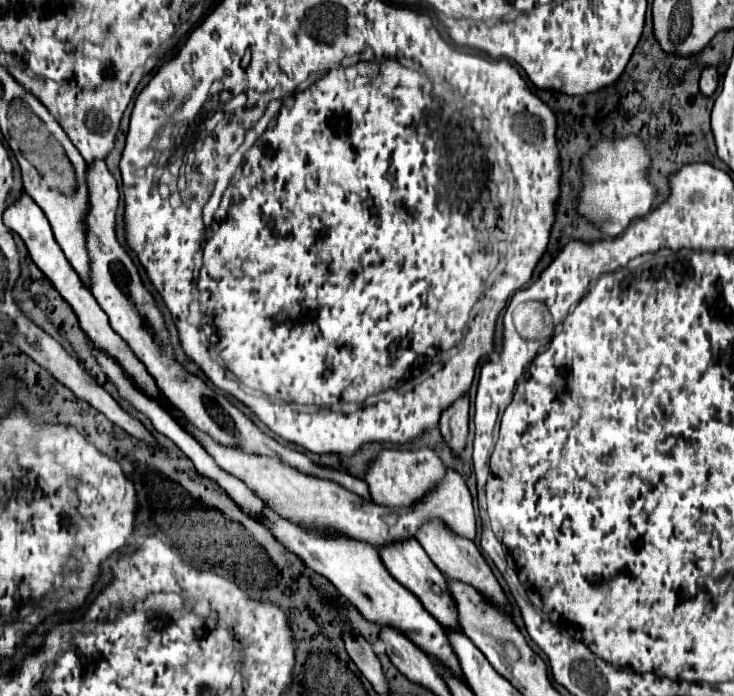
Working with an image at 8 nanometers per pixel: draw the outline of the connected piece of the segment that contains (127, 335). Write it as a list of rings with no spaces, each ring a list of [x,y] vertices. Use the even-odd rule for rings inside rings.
[[[96,161],[94,165],[88,165],[86,183],[88,183],[90,209],[84,215],[84,225],[86,225],[86,251],[90,253],[90,291],[92,291],[94,299],[98,301],[98,305],[102,307],[102,311],[108,315],[110,327],[130,345],[134,355],[146,365],[148,373],[156,379],[158,387],[172,401],[172,405],[178,407],[184,413],[184,417],[188,417],[194,423],[194,427],[202,429],[210,437],[214,437],[214,441],[218,441],[220,445],[238,447],[244,453],[280,459],[282,463],[298,469],[300,473],[334,481],[334,483],[342,485],[344,489],[360,495],[362,499],[372,501],[370,491],[366,489],[366,481],[360,481],[344,471],[318,467],[304,453],[300,453],[292,447],[282,447],[270,435],[262,433],[224,395],[218,395],[212,389],[208,389],[208,385],[202,379],[188,373],[186,367],[174,359],[162,313],[158,313],[154,297],[142,287],[138,269],[132,263],[130,255],[116,241],[114,217],[116,217],[116,209],[118,209],[118,187],[104,161]]]

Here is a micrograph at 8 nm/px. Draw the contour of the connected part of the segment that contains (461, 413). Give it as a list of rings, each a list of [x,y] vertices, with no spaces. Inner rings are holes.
[[[460,397],[448,411],[442,413],[440,431],[452,453],[458,457],[468,439],[468,397]]]

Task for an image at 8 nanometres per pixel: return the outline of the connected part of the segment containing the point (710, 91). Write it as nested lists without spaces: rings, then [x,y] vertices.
[[[704,67],[702,77],[700,77],[700,93],[704,97],[714,95],[714,91],[718,89],[718,73],[714,67]]]

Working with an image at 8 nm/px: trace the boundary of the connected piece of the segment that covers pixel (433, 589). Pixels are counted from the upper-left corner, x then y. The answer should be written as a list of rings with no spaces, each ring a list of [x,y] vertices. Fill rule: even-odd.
[[[410,539],[410,541],[396,543],[396,545],[390,545],[390,547],[386,547],[386,549],[380,549],[380,557],[382,557],[386,569],[390,571],[390,575],[392,575],[394,579],[398,579],[406,589],[410,589],[410,591],[420,599],[420,603],[428,609],[428,613],[440,621],[442,627],[460,631],[460,629],[458,629],[458,617],[454,617],[454,601],[452,601],[452,597],[450,597],[450,591],[446,589],[446,577],[444,577],[444,575],[440,573],[440,569],[430,561],[430,557],[428,557],[426,551],[418,545],[416,539]]]

